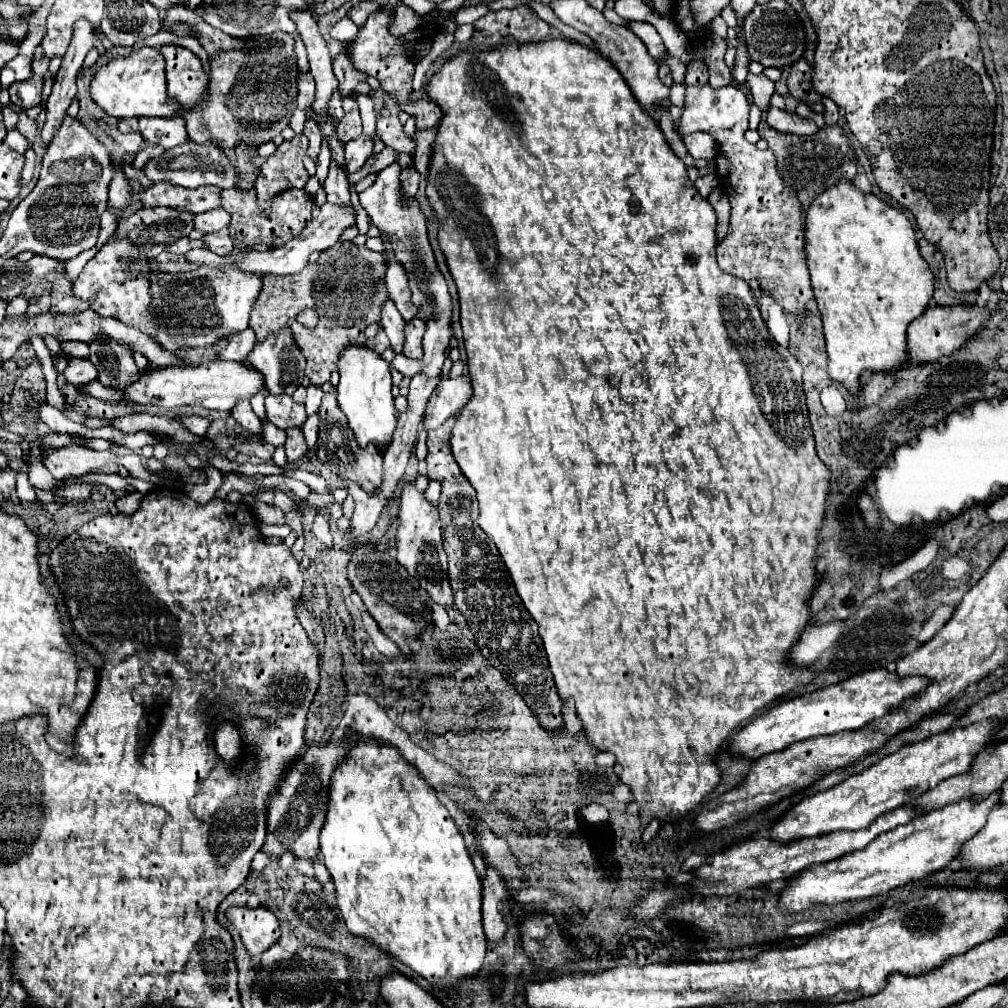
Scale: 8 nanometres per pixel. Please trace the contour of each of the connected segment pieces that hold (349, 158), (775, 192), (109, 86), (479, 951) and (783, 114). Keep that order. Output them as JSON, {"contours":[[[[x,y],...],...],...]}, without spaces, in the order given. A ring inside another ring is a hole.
{"contours":[[[[361,135],[361,137],[355,139],[355,141],[349,141],[349,143],[345,145],[347,173],[359,171],[359,169],[365,165],[365,161],[369,159],[371,151],[373,151],[373,143],[371,143],[365,135]]],[[[709,83],[687,87],[683,117],[679,121],[679,133],[687,135],[695,131],[705,131],[713,135],[719,149],[715,157],[717,159],[715,169],[731,201],[731,225],[725,239],[717,243],[719,267],[725,269],[725,273],[745,279],[751,287],[755,301],[759,301],[761,295],[767,293],[783,307],[783,311],[795,317],[803,317],[803,313],[807,311],[807,303],[813,299],[805,255],[803,255],[803,215],[801,215],[803,209],[799,205],[799,197],[795,197],[795,189],[787,189],[787,185],[783,185],[783,177],[779,177],[777,161],[771,149],[761,151],[753,143],[749,143],[745,139],[747,129],[749,129],[749,103],[741,89],[733,85],[713,89]]],[[[141,47],[127,57],[107,61],[93,77],[91,97],[113,117],[175,117],[181,105],[167,95],[163,55],[155,47]]],[[[359,739],[351,745],[347,757],[343,757],[343,761],[335,767],[335,771],[331,775],[327,813],[325,813],[325,823],[323,823],[319,839],[321,839],[319,853],[323,855],[323,863],[333,877],[337,907],[347,923],[349,933],[353,933],[357,937],[371,939],[385,953],[389,953],[389,955],[397,957],[399,961],[403,961],[405,965],[409,965],[415,973],[419,973],[421,979],[425,979],[433,987],[449,987],[449,985],[455,985],[463,977],[473,977],[479,973],[479,969],[485,961],[485,951],[487,951],[487,939],[483,935],[483,925],[481,925],[481,899],[483,899],[481,897],[481,879],[475,873],[475,867],[473,867],[473,861],[465,847],[461,831],[457,829],[457,825],[451,819],[445,805],[437,799],[437,791],[421,777],[421,773],[415,769],[415,765],[409,763],[399,753],[399,749],[395,749],[389,743],[379,743],[377,739]]],[[[769,107],[767,111],[767,123],[781,131],[781,133],[795,133],[795,135],[813,135],[817,131],[817,125],[811,119],[803,119],[795,113],[783,111],[783,109],[775,109]]]]}

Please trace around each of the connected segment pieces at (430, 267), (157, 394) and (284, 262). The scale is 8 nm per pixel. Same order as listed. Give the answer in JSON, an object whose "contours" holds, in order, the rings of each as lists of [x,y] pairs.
{"contours":[[[[389,165],[387,169],[383,169],[377,175],[375,183],[371,187],[367,187],[363,193],[359,193],[359,201],[361,201],[361,207],[367,211],[367,215],[373,219],[373,223],[377,225],[377,229],[387,235],[389,243],[393,245],[395,257],[403,263],[403,267],[409,275],[411,291],[413,291],[413,303],[419,309],[419,317],[427,325],[425,341],[423,341],[425,357],[421,361],[413,361],[413,359],[407,359],[405,355],[395,355],[391,365],[405,377],[413,377],[417,373],[425,373],[427,377],[437,377],[445,363],[445,349],[451,339],[451,297],[449,297],[447,283],[437,269],[435,255],[433,255],[433,249],[427,239],[425,217],[419,211],[419,203],[415,197],[407,199],[407,201],[403,199],[399,173],[401,173],[399,165]]],[[[211,361],[201,365],[175,365],[175,367],[159,367],[147,369],[139,375],[139,381],[117,389],[123,393],[119,403],[133,403],[143,407],[161,407],[161,409],[177,409],[185,405],[201,405],[205,409],[231,411],[237,399],[249,399],[253,393],[263,389],[263,377],[255,369],[247,369],[237,361]]],[[[323,205],[319,215],[315,219],[311,219],[307,223],[307,227],[303,229],[303,233],[299,233],[299,237],[293,237],[287,245],[271,249],[271,251],[245,251],[245,253],[233,253],[233,255],[225,255],[219,257],[207,249],[191,249],[185,253],[185,259],[189,263],[195,263],[199,267],[223,267],[223,265],[239,265],[239,269],[243,269],[243,273],[255,273],[257,277],[263,277],[267,273],[271,275],[293,275],[299,273],[307,261],[309,255],[313,251],[327,251],[331,249],[331,245],[335,245],[339,241],[339,235],[343,233],[343,229],[355,225],[355,211],[353,207],[343,207],[343,205]]]]}

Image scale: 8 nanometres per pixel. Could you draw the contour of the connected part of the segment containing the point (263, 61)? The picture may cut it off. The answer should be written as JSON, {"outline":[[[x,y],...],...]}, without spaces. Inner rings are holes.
{"outline":[[[275,31],[271,35],[247,37],[243,49],[229,49],[209,57],[209,91],[207,95],[189,111],[181,111],[179,117],[187,123],[187,135],[195,143],[213,143],[225,151],[231,163],[239,169],[239,189],[251,189],[259,175],[259,169],[249,163],[255,157],[259,143],[267,143],[273,135],[279,135],[287,123],[297,103],[297,57],[295,57],[295,39],[289,33]]]}

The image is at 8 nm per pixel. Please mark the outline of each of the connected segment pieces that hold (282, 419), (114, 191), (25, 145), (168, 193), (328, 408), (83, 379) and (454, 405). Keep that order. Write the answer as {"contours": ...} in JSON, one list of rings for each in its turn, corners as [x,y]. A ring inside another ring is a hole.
{"contours":[[[[267,395],[265,413],[267,421],[279,429],[301,427],[307,419],[305,407],[301,403],[295,403],[289,395]]],[[[117,171],[115,177],[113,177],[113,181],[111,181],[111,185],[109,185],[109,203],[113,207],[119,207],[119,209],[127,207],[129,201],[131,201],[131,197],[133,197],[131,195],[131,187],[127,185],[125,179],[127,179],[125,173]]],[[[15,129],[15,131],[9,131],[9,135],[7,135],[7,143],[9,143],[11,149],[15,149],[15,151],[21,153],[21,155],[31,147],[29,141],[27,141],[27,139],[17,131],[17,129]]],[[[163,181],[151,183],[151,187],[141,189],[139,201],[141,207],[171,207],[171,209],[187,209],[189,213],[205,213],[221,207],[221,191],[215,187],[187,189]]],[[[325,393],[323,395],[323,403],[321,403],[317,415],[321,417],[319,437],[317,437],[317,447],[315,447],[317,461],[325,463],[325,465],[345,463],[343,475],[347,479],[353,479],[357,485],[361,485],[369,493],[373,493],[381,485],[381,475],[383,475],[383,471],[381,471],[381,453],[375,449],[375,445],[359,447],[359,443],[355,441],[355,435],[351,433],[351,427],[347,425],[347,417],[343,417],[343,411],[337,405],[335,393]]],[[[71,359],[67,363],[67,369],[63,371],[63,377],[71,385],[83,385],[97,379],[97,369],[91,365],[89,359]]],[[[467,375],[457,379],[443,379],[431,395],[425,411],[425,429],[435,429],[445,423],[451,415],[455,415],[471,397],[471,381]]]]}

